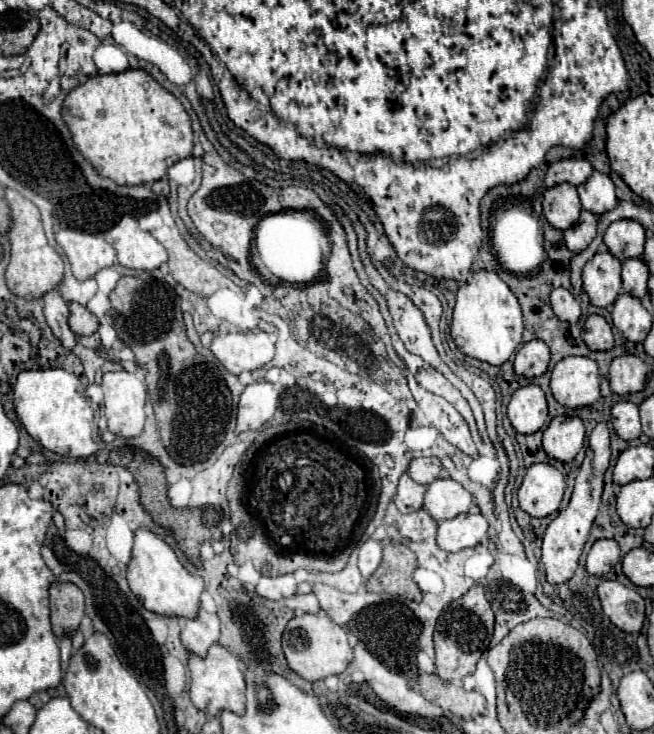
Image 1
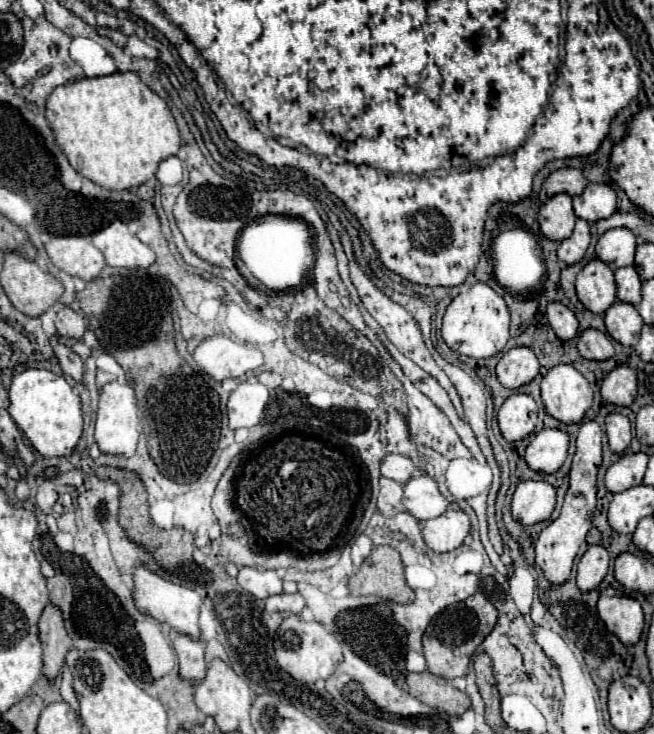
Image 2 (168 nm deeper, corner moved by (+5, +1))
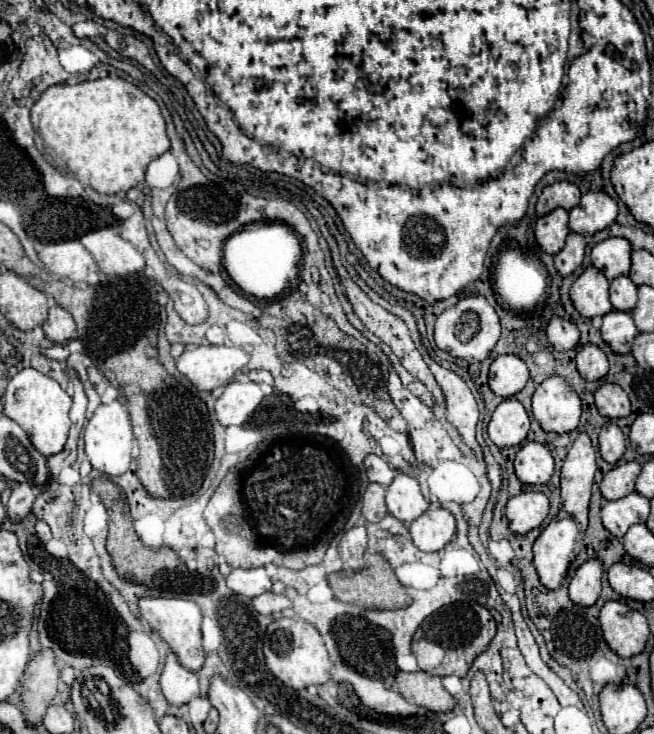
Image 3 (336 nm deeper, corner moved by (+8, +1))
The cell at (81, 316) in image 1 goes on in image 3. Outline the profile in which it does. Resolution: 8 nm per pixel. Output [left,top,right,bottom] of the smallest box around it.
[43,307,77,343]

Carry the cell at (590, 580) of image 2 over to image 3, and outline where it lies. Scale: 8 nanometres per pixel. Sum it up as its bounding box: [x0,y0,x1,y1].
[569,557,603,607]

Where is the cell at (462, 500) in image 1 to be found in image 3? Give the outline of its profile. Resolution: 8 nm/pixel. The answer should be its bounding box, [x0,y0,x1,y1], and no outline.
[387,473,429,523]

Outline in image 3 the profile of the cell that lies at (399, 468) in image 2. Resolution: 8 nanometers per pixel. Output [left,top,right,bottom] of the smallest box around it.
[365,455,397,487]

